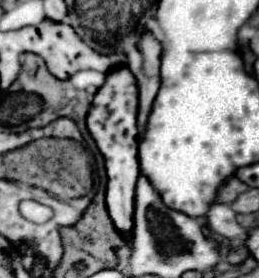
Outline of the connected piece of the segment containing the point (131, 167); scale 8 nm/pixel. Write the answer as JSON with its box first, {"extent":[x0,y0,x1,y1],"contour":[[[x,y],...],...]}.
{"extent":[88,66,140,234],"contour":[[[118,66],[106,74],[106,82],[96,92],[92,100],[92,108],[88,112],[88,130],[106,158],[106,172],[108,172],[106,206],[110,218],[114,220],[114,224],[122,234],[128,234],[132,230],[134,190],[136,190],[136,180],[140,176],[140,166],[138,166],[140,130],[138,130],[138,88],[132,72],[126,66]]]}

